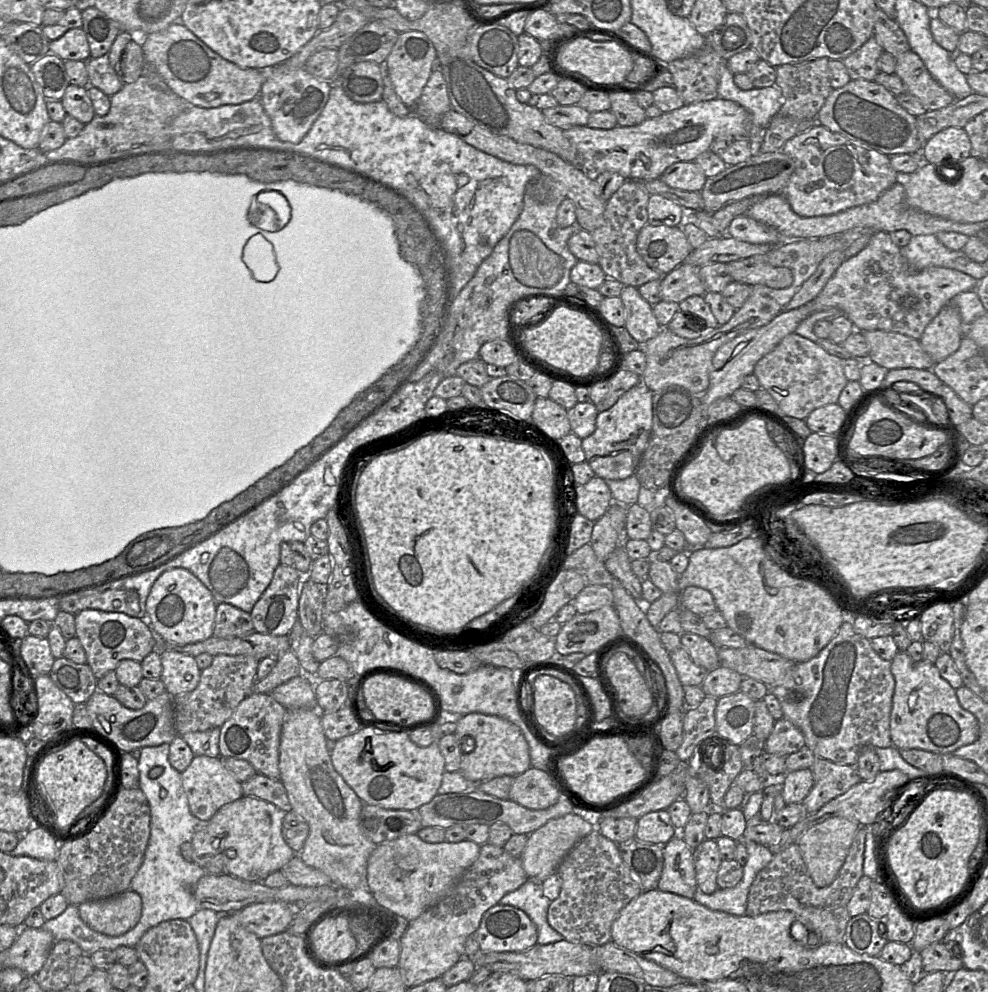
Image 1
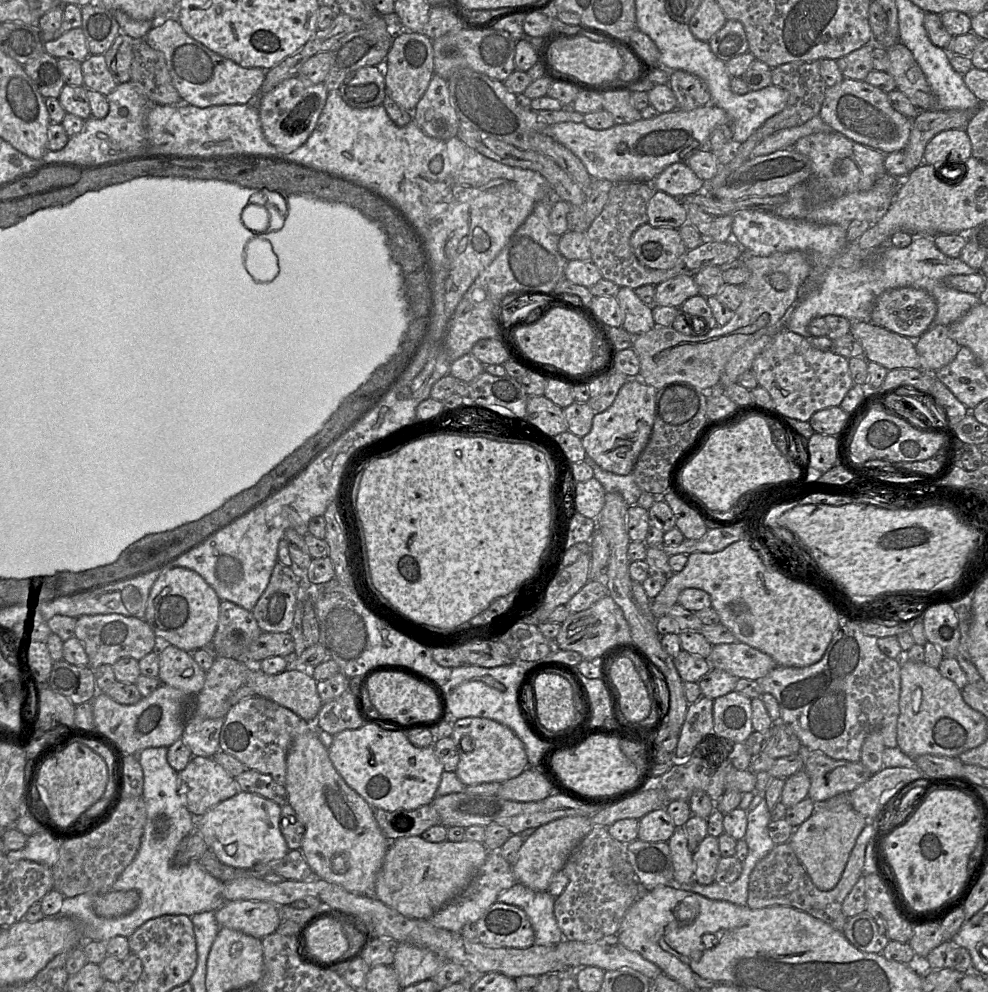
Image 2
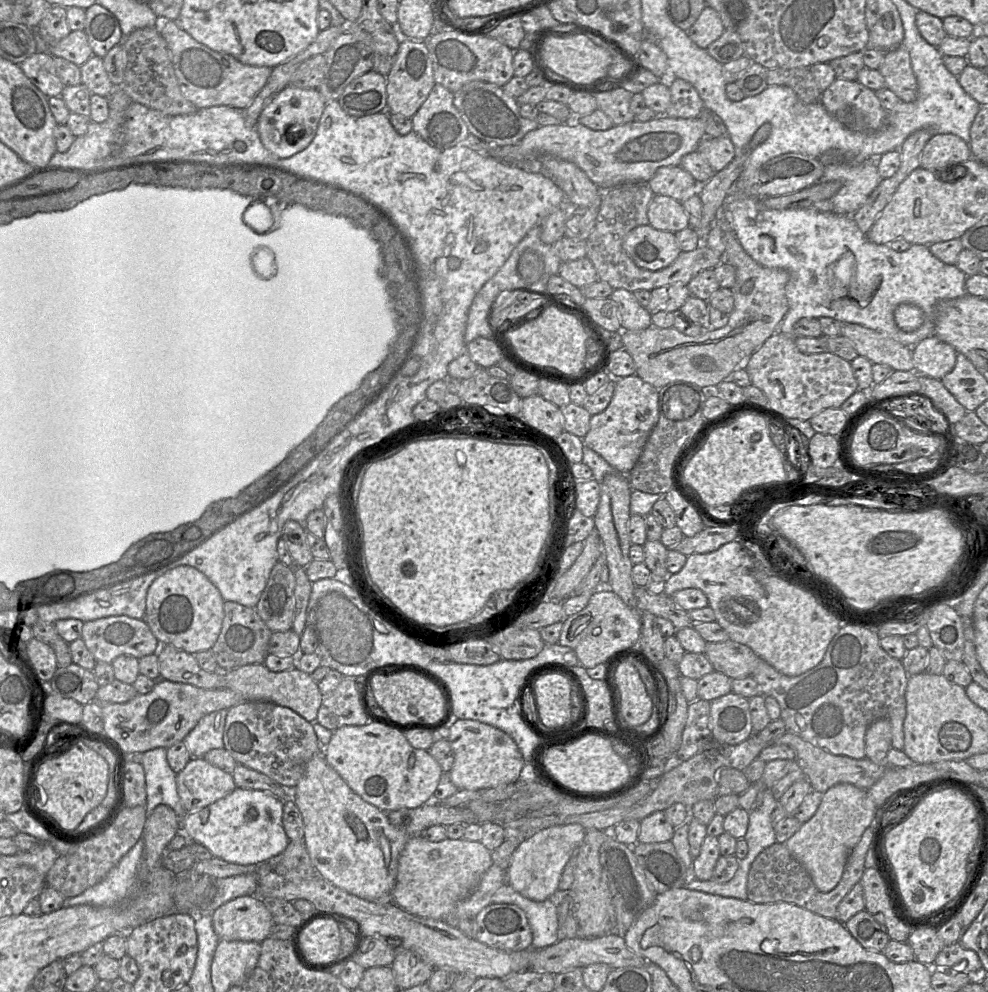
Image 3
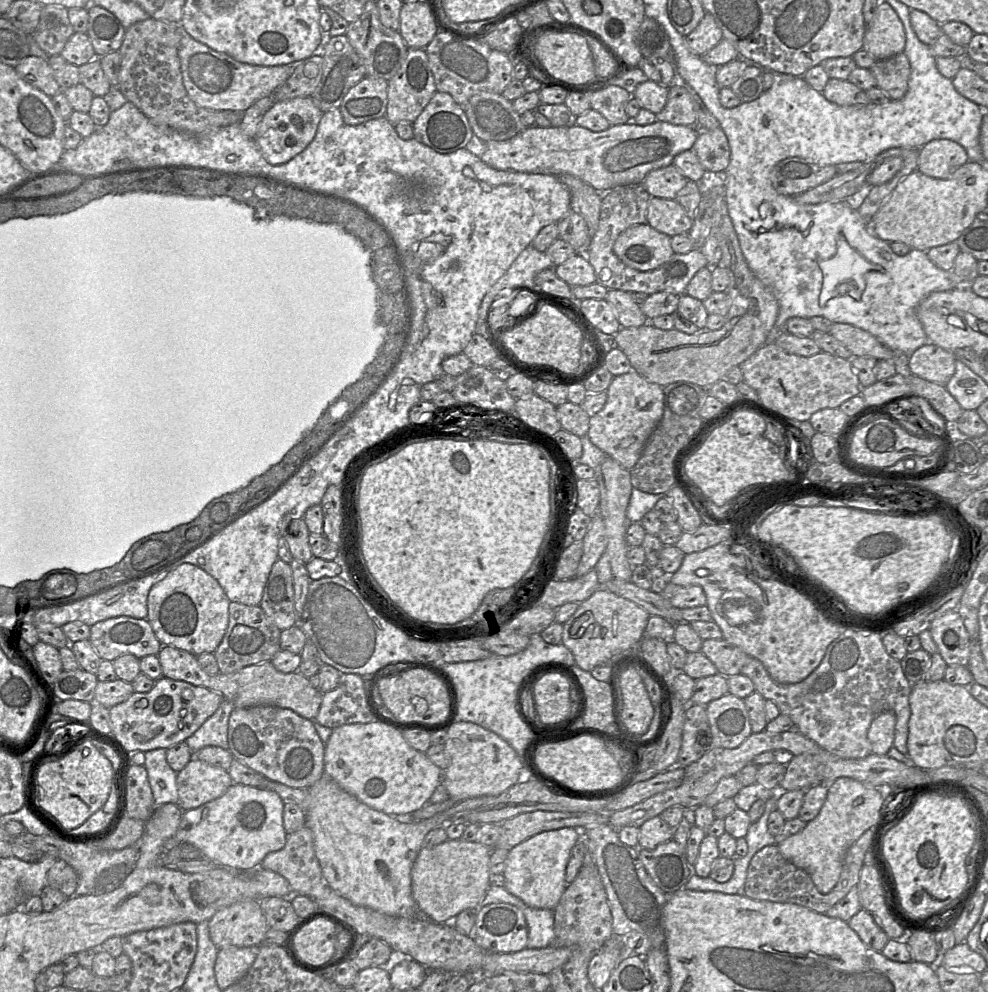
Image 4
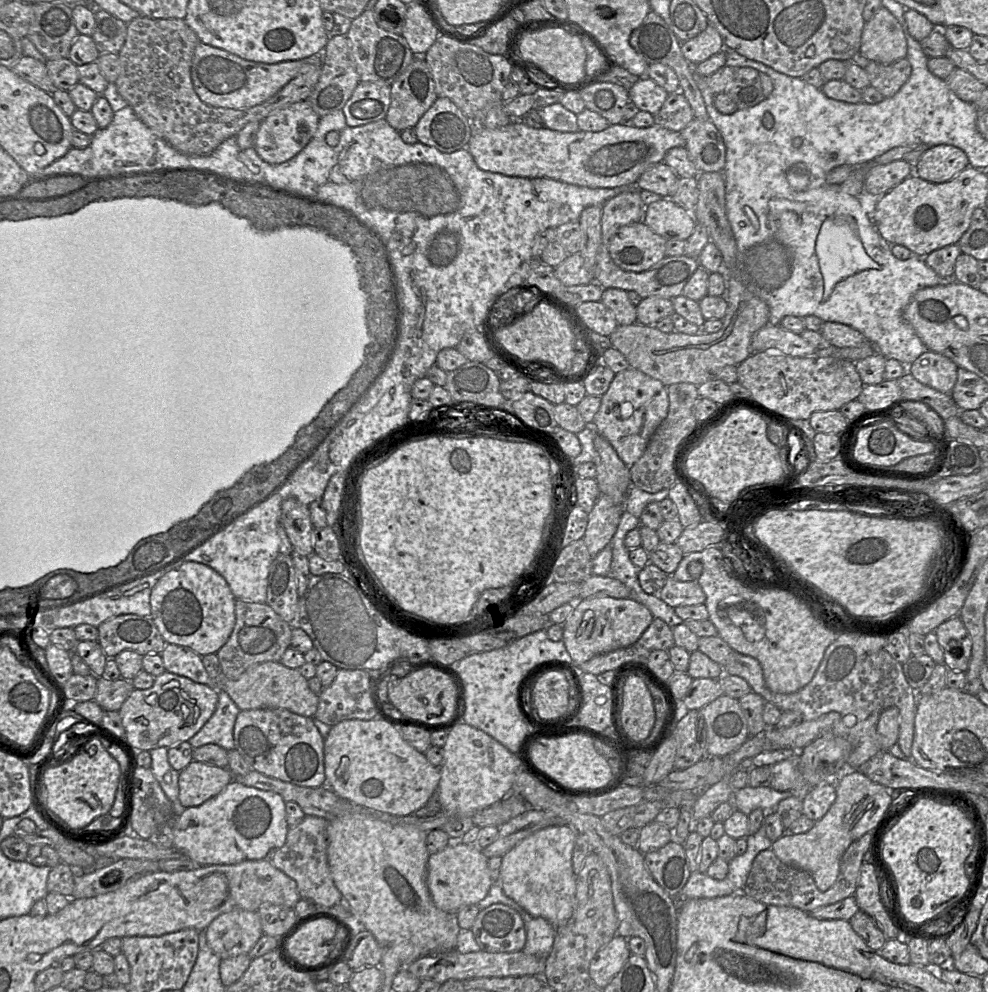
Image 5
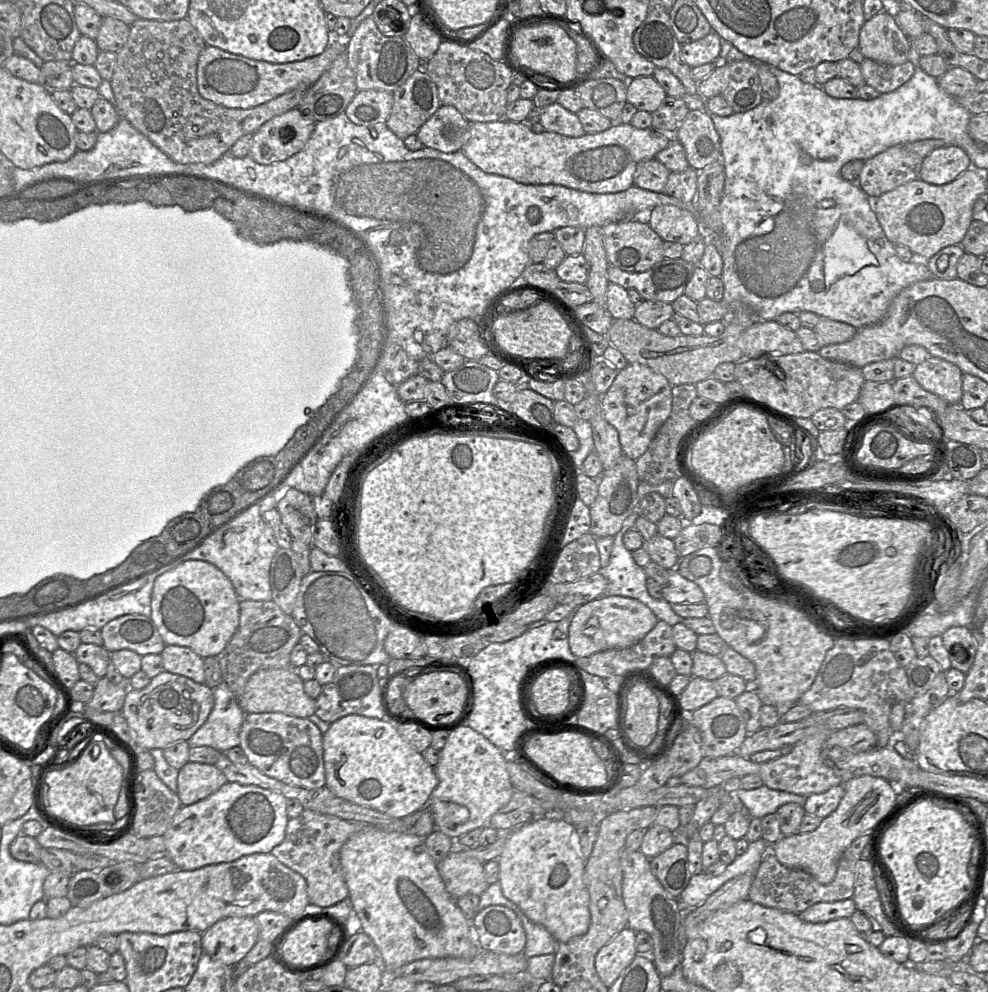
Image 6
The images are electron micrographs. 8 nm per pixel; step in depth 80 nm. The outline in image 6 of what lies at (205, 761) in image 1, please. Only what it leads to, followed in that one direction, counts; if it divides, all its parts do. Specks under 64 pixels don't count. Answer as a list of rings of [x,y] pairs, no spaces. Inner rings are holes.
[[[188,762],[179,770],[177,795],[182,806],[191,805],[213,794],[226,782],[225,775],[215,765]]]

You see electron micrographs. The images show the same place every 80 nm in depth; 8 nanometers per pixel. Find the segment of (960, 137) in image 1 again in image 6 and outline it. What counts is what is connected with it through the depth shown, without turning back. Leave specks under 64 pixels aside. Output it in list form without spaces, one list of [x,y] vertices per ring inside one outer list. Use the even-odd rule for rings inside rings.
[[[958,146],[937,148],[922,160],[919,179],[931,185],[954,181],[970,167],[966,152]]]

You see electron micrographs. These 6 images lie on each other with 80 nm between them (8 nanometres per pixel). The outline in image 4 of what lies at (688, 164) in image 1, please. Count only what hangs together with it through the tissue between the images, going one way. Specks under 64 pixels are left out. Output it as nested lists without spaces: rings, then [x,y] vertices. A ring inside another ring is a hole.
[[[670,164],[650,171],[642,185],[651,197],[675,199],[687,182],[688,179]]]

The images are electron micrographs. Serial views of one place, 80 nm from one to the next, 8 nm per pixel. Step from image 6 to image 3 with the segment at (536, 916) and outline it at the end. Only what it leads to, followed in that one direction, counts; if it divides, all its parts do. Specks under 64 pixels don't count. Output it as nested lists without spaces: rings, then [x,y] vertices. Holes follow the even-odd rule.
[[[580,824],[555,825],[521,840],[506,870],[507,884],[522,896],[537,902],[553,898],[564,867],[581,845],[586,829]]]

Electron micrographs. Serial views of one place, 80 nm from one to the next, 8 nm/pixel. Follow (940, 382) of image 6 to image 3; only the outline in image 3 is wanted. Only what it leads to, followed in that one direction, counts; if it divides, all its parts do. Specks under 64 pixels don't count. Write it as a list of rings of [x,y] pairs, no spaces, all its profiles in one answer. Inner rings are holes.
[[[933,335],[912,347],[914,370],[920,375],[941,380],[954,368],[957,354],[953,346]]]

